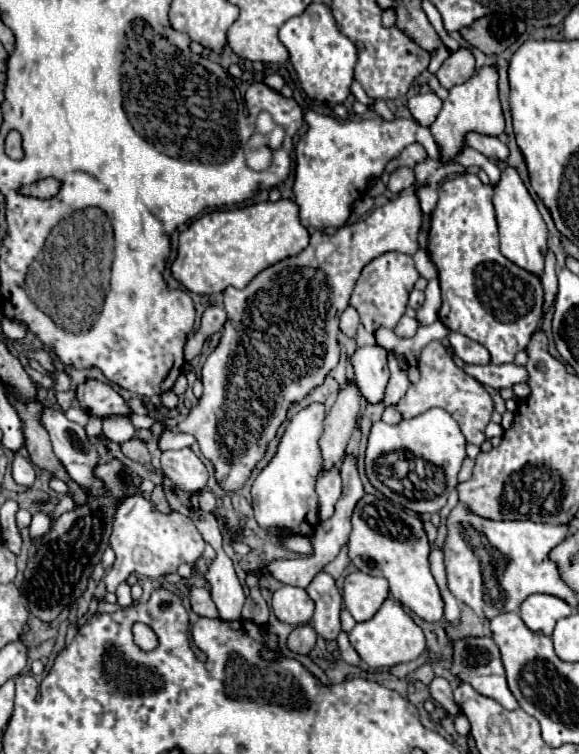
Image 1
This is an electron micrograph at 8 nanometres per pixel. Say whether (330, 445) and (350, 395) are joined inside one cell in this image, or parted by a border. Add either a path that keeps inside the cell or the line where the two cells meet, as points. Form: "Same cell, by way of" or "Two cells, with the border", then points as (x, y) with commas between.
Same cell, by way of (337, 420)

